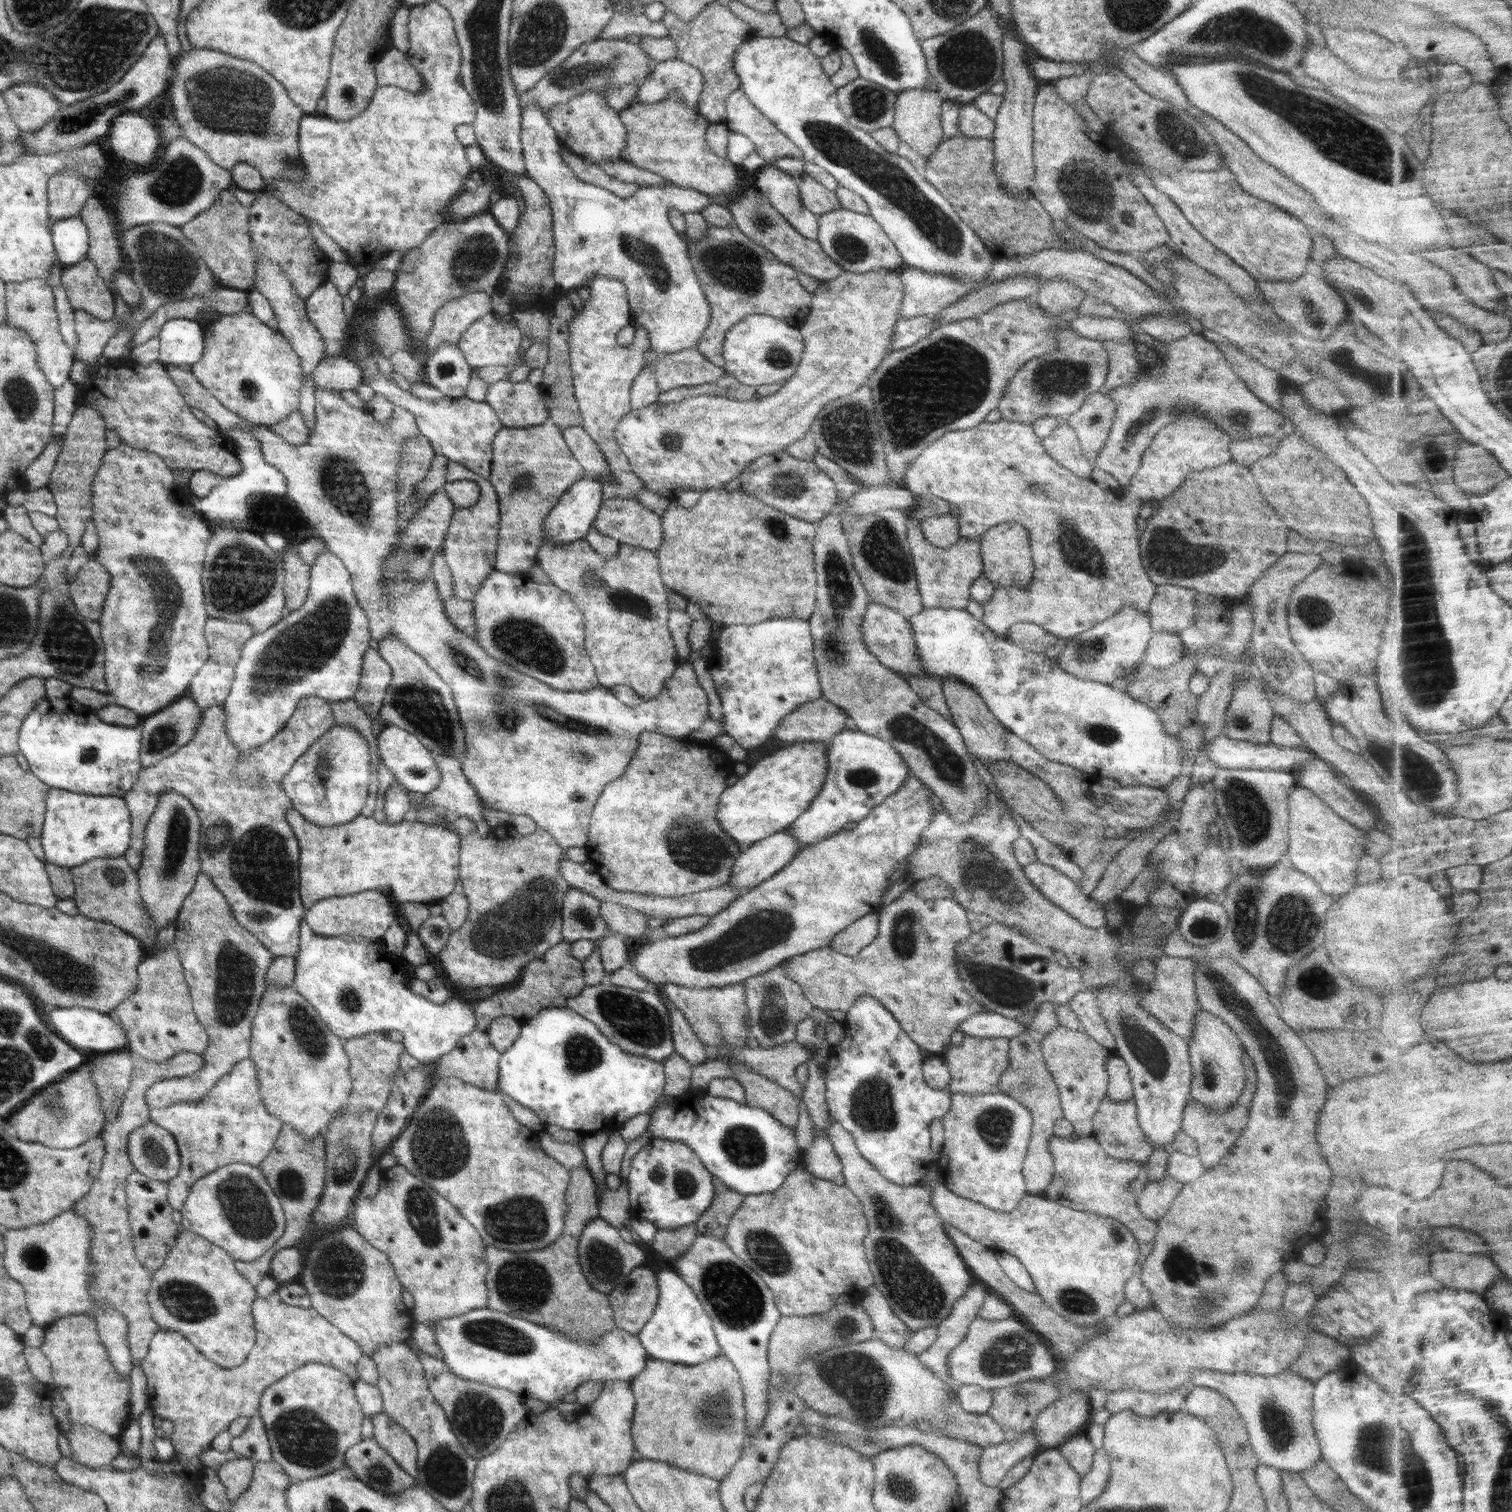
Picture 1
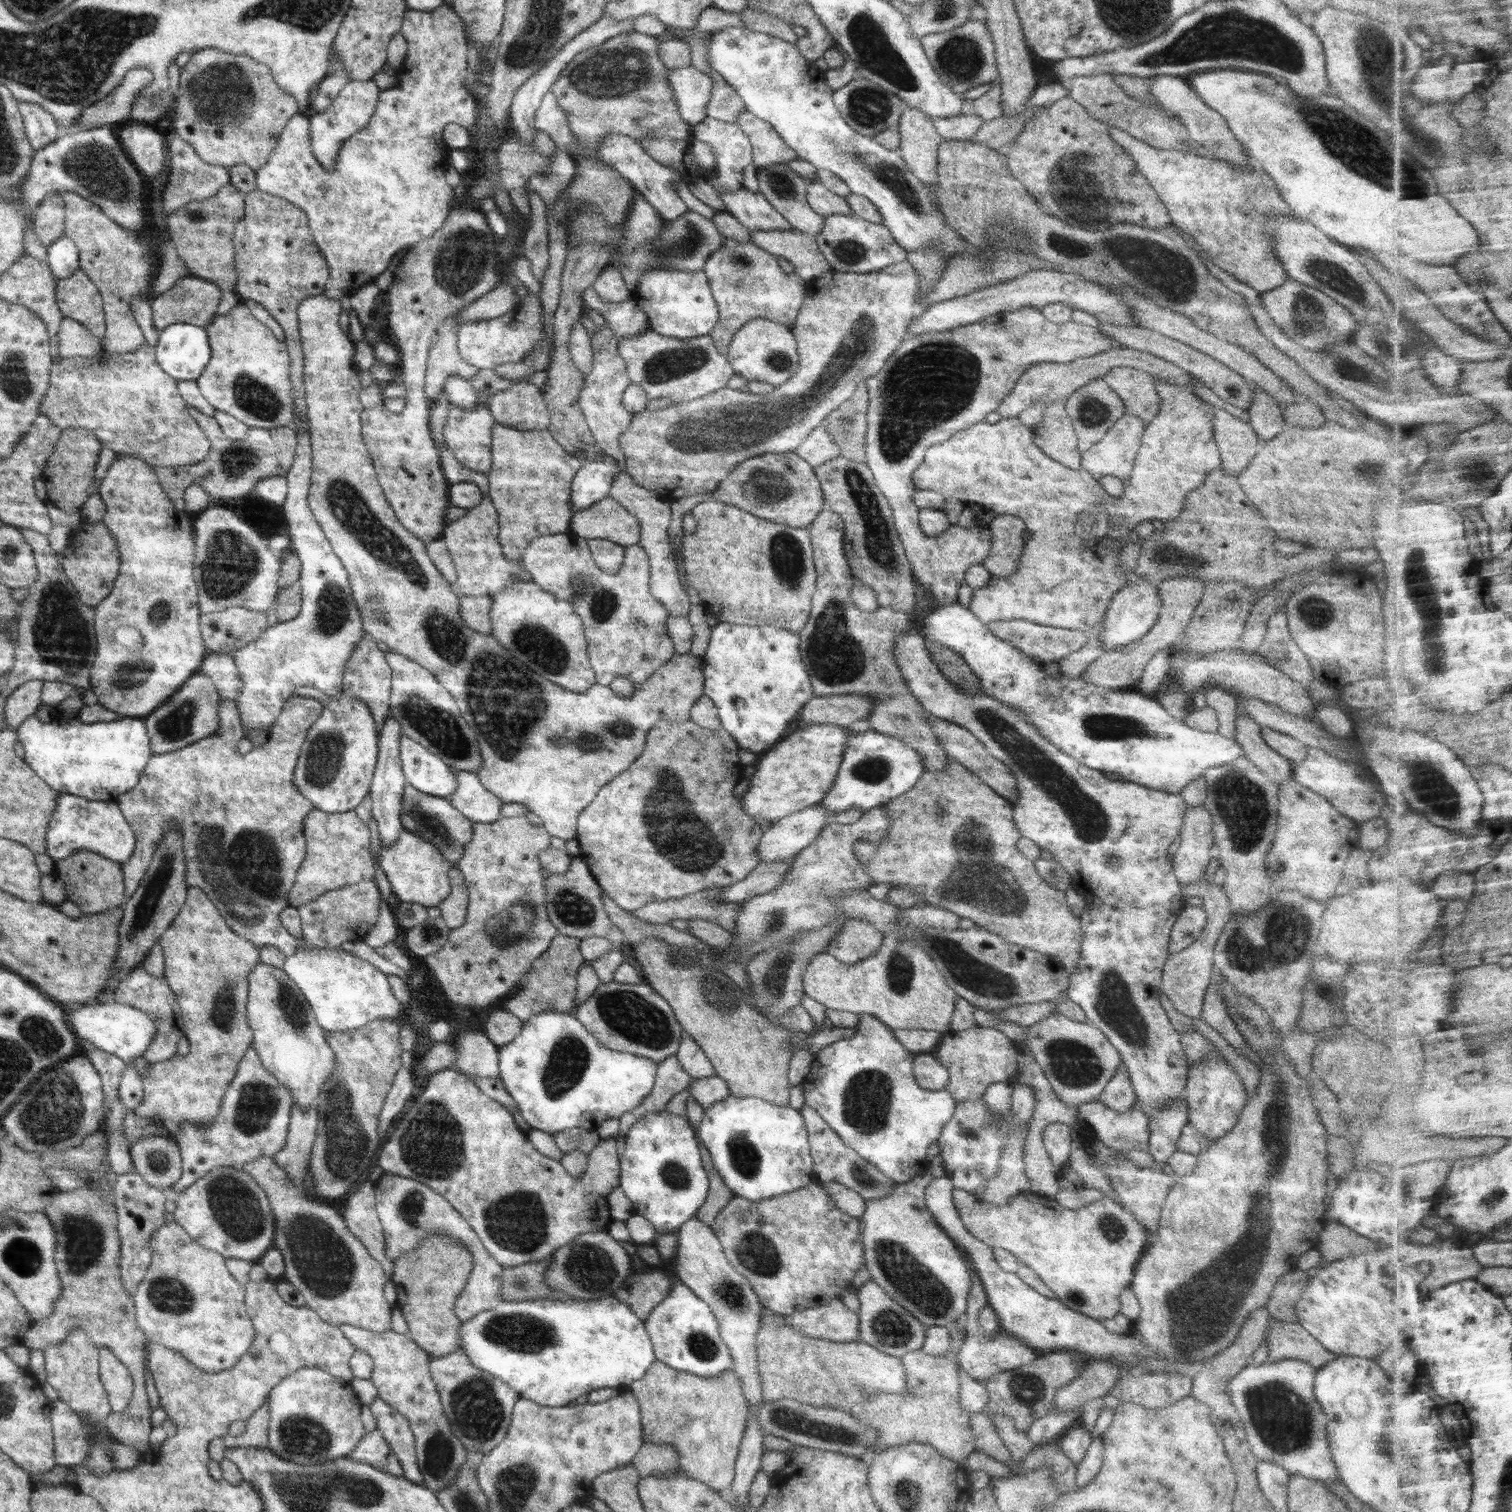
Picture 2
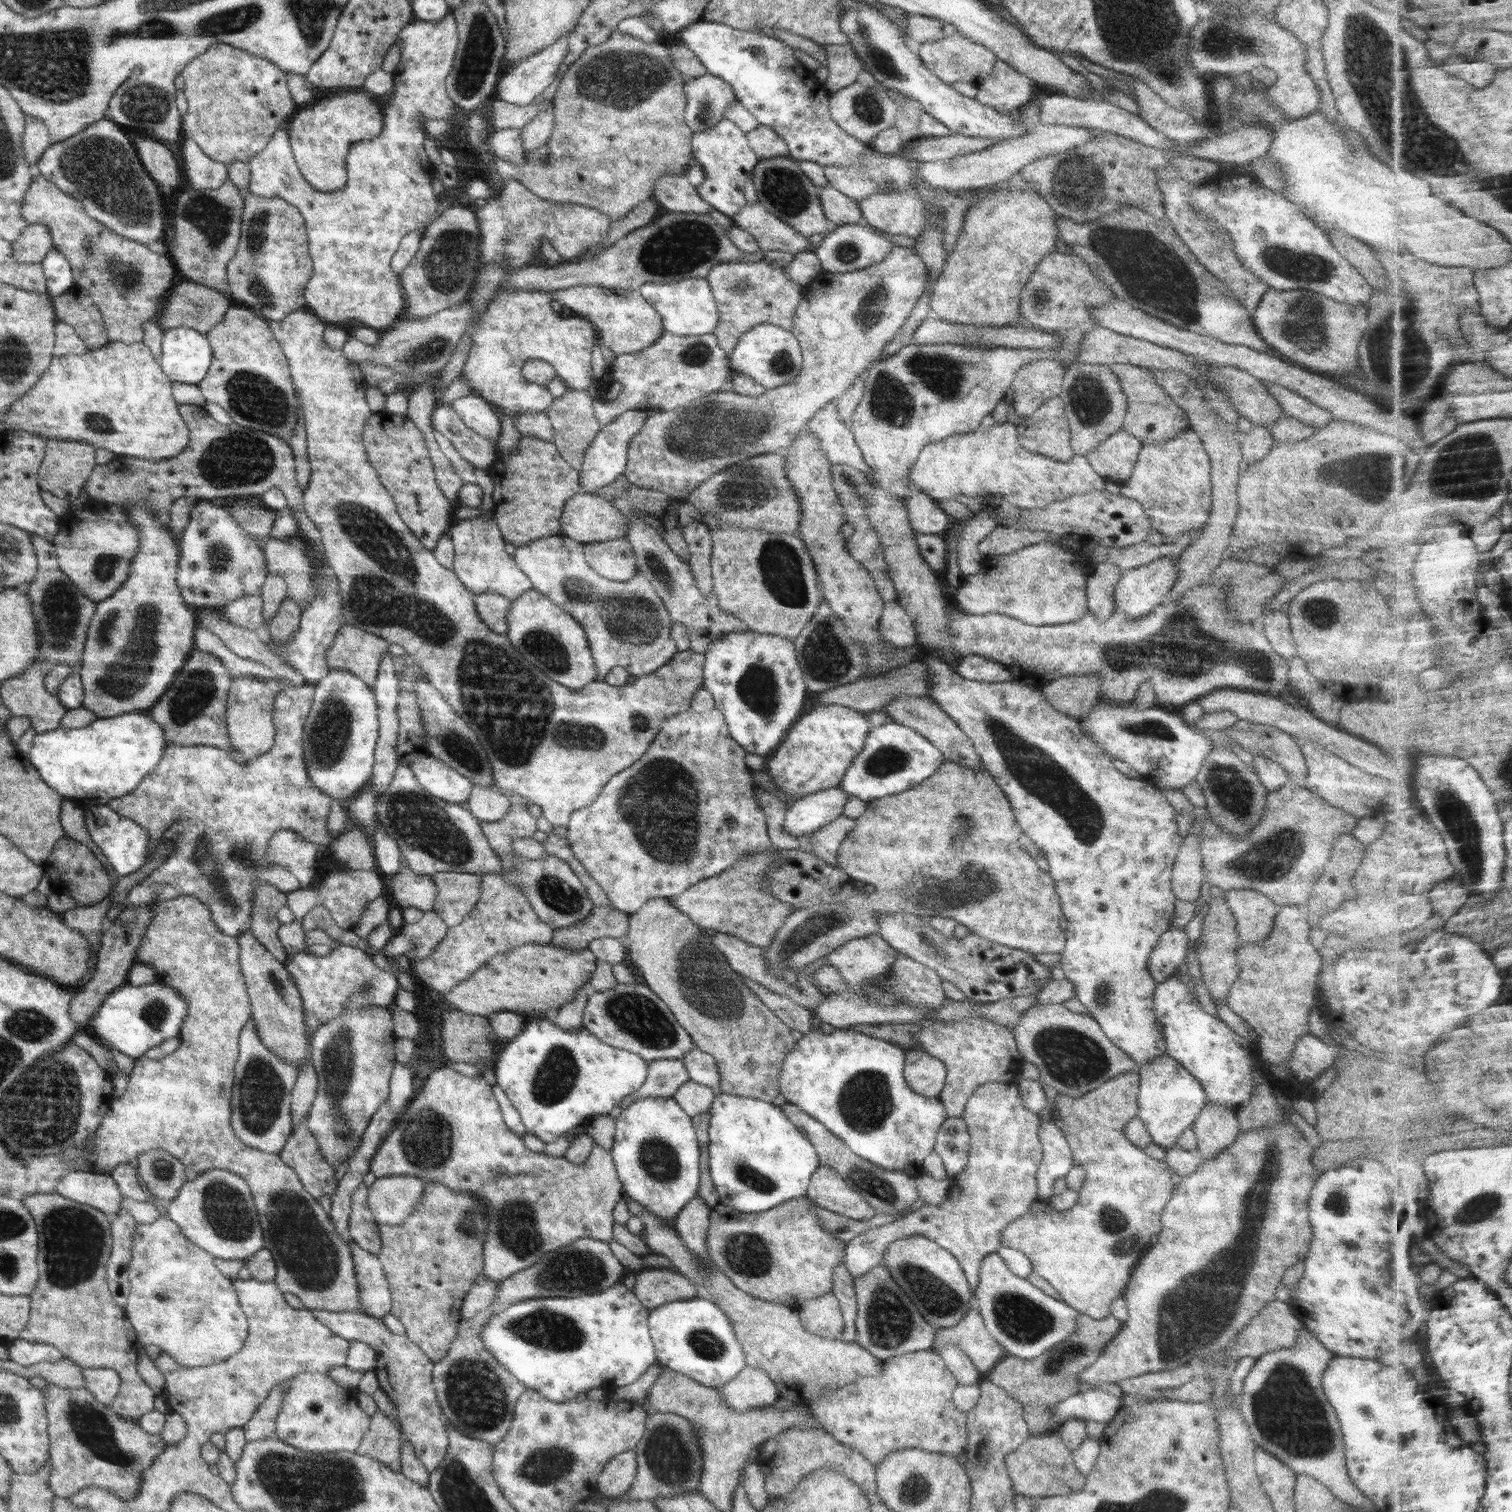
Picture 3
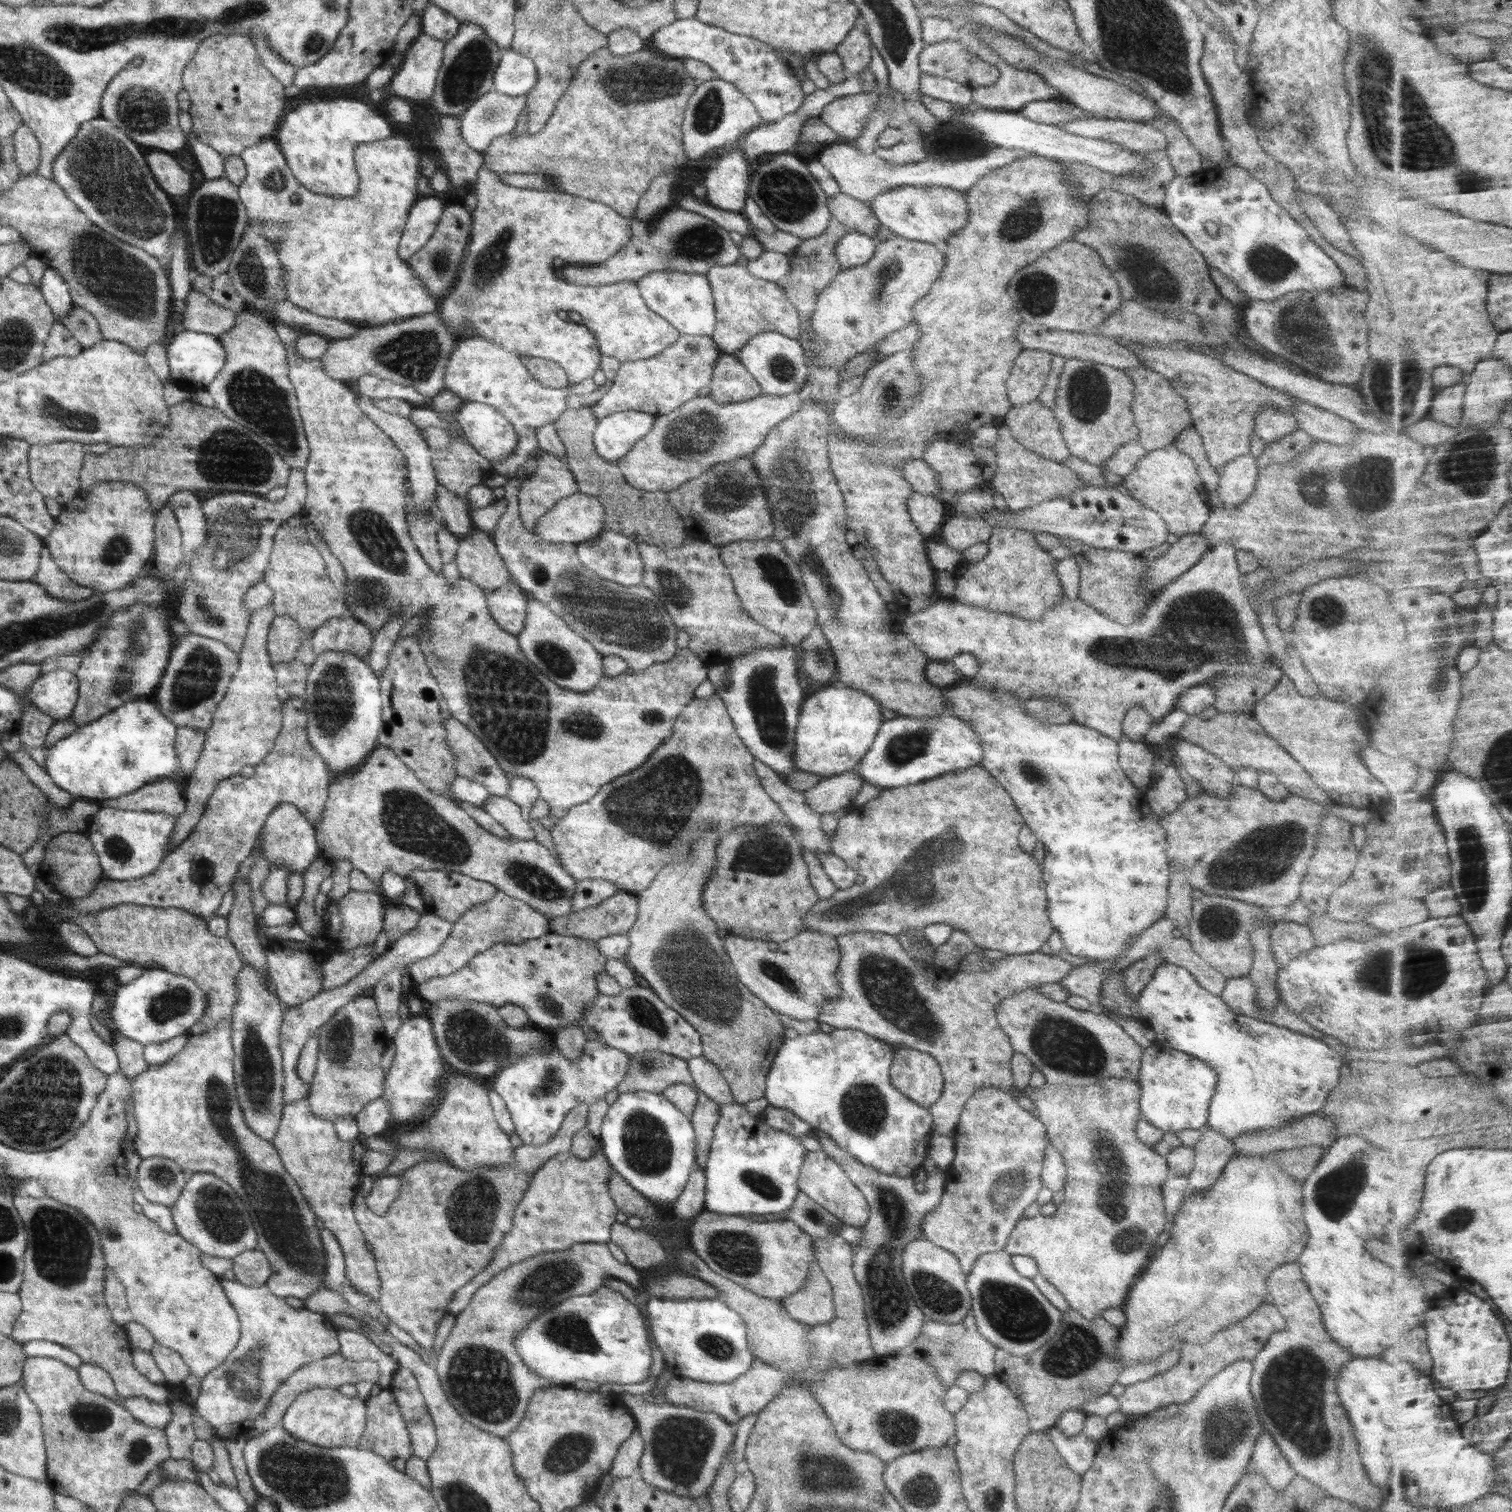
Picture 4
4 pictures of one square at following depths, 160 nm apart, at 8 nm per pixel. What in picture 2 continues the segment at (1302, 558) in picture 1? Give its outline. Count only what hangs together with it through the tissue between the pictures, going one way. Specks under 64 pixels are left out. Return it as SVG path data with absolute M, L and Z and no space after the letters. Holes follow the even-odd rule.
M1276 611L1268 620L1267 634L1257 652L1270 666L1281 670L1299 684L1306 686L1316 679L1306 655L1290 636L1287 618L1282 611Z

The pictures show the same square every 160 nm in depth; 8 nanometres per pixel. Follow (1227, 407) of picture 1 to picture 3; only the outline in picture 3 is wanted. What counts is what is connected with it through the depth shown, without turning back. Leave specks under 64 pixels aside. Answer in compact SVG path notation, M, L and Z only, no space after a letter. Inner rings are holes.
M1122 428L1107 436L1085 457L1105 481L1121 484L1132 476L1142 447L1138 438Z

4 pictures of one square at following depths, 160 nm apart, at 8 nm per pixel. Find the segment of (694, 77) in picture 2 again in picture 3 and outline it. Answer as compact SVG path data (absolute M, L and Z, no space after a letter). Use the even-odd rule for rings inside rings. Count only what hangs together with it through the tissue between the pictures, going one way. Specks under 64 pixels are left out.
M709 73L686 79L684 95L687 101L684 121L693 132L712 128L718 121L726 120L724 112L738 102L730 84Z

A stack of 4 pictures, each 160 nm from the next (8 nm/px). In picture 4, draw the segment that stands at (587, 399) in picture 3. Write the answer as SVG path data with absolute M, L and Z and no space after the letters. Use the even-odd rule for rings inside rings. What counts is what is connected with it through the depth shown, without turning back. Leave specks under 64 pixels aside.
M568 407L554 422L557 435L566 449L564 461L579 490L603 504L606 528L626 535L637 543L650 543L663 549L678 548L689 536L685 531L684 521L676 509L673 509L664 492L641 491L630 486L617 463L608 462L596 452L593 434L598 423L599 419L594 416L591 407Z

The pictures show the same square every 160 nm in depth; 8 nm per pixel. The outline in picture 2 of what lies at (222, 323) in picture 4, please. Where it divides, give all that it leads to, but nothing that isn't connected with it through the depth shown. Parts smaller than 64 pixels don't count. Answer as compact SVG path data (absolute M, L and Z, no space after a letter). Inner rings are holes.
M189 275L179 280L170 290L150 298L154 328L161 333L167 326L180 322L206 328L208 321L217 311L221 296L220 289L214 283Z

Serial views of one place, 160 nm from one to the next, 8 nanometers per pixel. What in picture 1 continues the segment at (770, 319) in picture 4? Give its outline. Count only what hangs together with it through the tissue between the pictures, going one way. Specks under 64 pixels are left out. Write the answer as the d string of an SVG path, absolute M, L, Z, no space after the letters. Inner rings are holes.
M736 224L731 227L709 225L706 236L687 243L692 268L711 308L709 325L698 339L698 351L716 366L724 366L722 346L725 334L749 314L765 314L782 319L790 326L800 326L811 307L811 293L806 291L794 267L780 262L774 254L748 238Z

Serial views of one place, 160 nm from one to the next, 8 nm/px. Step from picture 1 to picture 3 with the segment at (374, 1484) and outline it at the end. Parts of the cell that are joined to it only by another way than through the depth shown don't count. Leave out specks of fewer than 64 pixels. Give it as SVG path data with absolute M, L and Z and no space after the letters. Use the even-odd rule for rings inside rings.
M377 1410L370 1416L369 1429L355 1451L379 1460L394 1472L400 1472L399 1448L404 1441L406 1439L402 1436L398 1419L391 1420L389 1416Z

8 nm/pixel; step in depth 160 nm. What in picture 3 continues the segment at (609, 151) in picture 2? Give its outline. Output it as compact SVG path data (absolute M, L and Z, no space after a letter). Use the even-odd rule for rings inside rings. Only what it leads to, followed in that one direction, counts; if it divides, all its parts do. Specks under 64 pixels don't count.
M685 174L658 178L651 197L660 204L664 213L682 212L710 215L713 210L710 204L699 197L697 189L690 184Z

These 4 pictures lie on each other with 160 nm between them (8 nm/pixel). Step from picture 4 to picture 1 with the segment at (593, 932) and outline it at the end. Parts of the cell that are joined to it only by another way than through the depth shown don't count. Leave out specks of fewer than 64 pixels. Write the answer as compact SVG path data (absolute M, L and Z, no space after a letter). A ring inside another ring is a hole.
M563 940L549 948L540 958L525 966L515 986L500 988L499 992L494 992L490 998L471 1008L476 1017L477 1028L486 1032L498 1016L513 1016L523 1024L548 1007L566 1007L567 998L578 996L587 985L583 979L583 963L571 955L571 944L572 942Z

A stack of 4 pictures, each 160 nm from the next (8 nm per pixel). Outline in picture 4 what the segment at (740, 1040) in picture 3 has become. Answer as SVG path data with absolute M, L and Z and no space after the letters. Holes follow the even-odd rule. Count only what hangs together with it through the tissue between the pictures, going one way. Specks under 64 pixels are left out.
M712 829L700 831L700 833L698 833L698 838L693 840L689 856L687 856L685 860L667 864L667 866L658 872L657 877L652 881L652 884L638 894L637 919L626 934L629 938L630 946L624 956L624 960L627 960L626 963L634 970L634 976L636 976L636 983L638 985L652 989L660 999L662 999L670 1008L679 1012L698 1031L702 1038L702 1051L704 1051L702 1052L702 1055L718 1068L724 1081L729 1084L730 1090L732 1091L732 1097L734 1097L738 1103L745 1105L750 1101L765 1098L766 1077L768 1077L768 1072L772 1067L774 1058L778 1055L780 1046L784 1043L785 1026L782 1024L778 1013L774 1012L761 998L752 994L752 992L740 982L740 979L737 977L737 972L729 959L728 953L723 947L723 939L716 934L716 930L718 930L717 921L712 920L704 910L702 900L703 886L710 878L710 875L717 865L716 847L718 842L720 842L720 837L718 837L716 831L712 831Z

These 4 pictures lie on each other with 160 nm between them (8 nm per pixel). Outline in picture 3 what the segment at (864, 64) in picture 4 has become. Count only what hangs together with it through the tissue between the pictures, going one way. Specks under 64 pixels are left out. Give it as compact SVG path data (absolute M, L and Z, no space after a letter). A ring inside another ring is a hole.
M848 43L824 45L823 49L827 56L825 66L830 72L823 88L831 94L856 83L858 74L865 70L865 66L856 56L854 49Z

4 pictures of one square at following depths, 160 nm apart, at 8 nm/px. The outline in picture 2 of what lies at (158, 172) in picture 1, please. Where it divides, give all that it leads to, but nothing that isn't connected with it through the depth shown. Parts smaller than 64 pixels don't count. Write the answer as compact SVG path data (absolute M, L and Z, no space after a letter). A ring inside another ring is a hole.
M170 136L168 143L168 181L162 190L164 217L172 211L186 207L189 202L206 200L214 196L225 184L229 183L229 167L204 162L190 147L190 144L177 136Z

